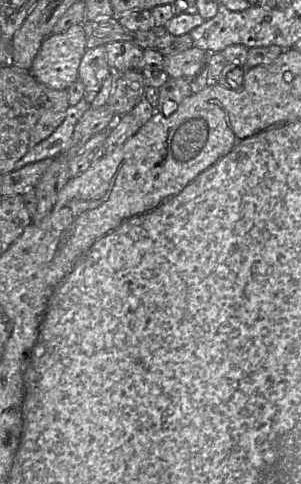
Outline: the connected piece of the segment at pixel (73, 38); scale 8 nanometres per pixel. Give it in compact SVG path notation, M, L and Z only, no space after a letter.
M74 25L42 42L29 71L51 89L68 89L79 78L78 70L86 50L83 25Z

